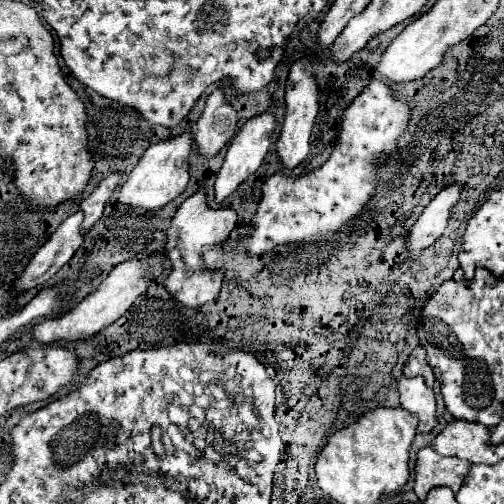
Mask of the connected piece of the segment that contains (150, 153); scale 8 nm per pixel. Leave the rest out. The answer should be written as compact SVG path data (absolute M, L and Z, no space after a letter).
M190 130L180 134L180 136L150 144L144 150L136 168L128 174L126 182L122 184L118 202L128 204L128 206L146 208L146 210L158 210L158 208L166 206L168 202L172 202L176 196L180 196L186 190L186 184L190 180L190 174L188 174L188 154L190 154L190 150L192 150Z

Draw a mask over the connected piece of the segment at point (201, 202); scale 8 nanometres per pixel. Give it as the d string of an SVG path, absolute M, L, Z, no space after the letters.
M200 188L194 196L186 198L176 216L172 218L172 224L166 232L166 258L172 264L170 276L164 280L166 290L184 306L202 306L204 302L210 302L218 296L220 284L222 284L222 272L218 270L204 270L202 256L204 252L212 248L220 248L230 232L236 228L236 212L234 208L210 208L206 188Z

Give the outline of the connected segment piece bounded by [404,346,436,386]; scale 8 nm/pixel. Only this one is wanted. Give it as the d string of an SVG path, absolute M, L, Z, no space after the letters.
M418 346L418 348L410 354L410 358L408 358L406 366L404 366L404 374L410 376L410 378L414 378L414 376L422 376L422 378L426 380L428 386L434 384L436 378L434 378L434 372L432 372L430 364L426 362L426 350L424 350L422 346Z

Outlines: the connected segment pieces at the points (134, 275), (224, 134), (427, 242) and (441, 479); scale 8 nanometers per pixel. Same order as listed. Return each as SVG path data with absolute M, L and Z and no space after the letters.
M152 254L148 260L126 260L122 264L118 264L106 278L104 282L98 286L96 292L88 294L78 306L74 306L72 310L68 310L64 316L54 318L54 320L46 320L34 326L34 338L38 342L56 342L56 340L68 340L68 342L76 342L76 340L86 340L92 334L100 332L102 328L106 328L108 324L112 324L114 320L118 320L132 304L136 298L140 298L150 282L160 276L164 272L164 264L162 264L162 256L160 254Z
M216 88L208 96L206 108L200 120L196 122L194 142L198 144L202 154L214 156L226 142L234 138L236 124L238 124L238 112L226 100L224 88Z
M452 184L436 194L436 198L424 208L422 216L416 220L408 236L410 250L428 248L434 244L438 236L442 236L446 222L450 220L450 214L460 200L460 194L462 194L462 184Z
M430 446L418 452L416 460L416 482L414 492L418 498L426 498L428 492L436 486L450 486L454 492L460 490L462 478L470 470L470 462L456 456L440 456Z

